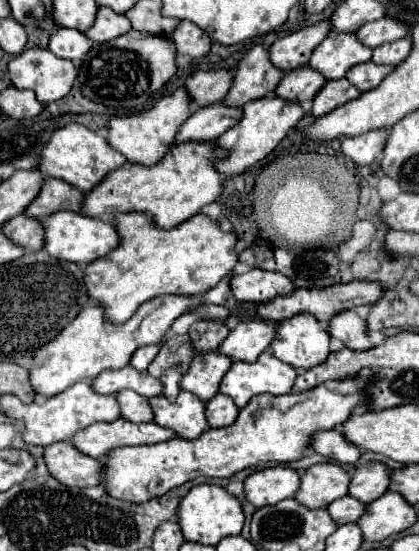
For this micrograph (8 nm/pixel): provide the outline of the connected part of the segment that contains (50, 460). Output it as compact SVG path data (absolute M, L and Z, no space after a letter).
M53 443L45 447L45 463L49 473L67 487L93 487L101 485L103 461L81 455L71 443Z

